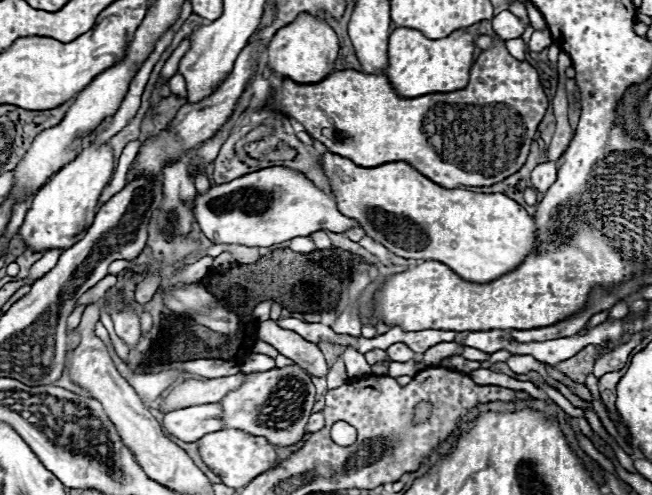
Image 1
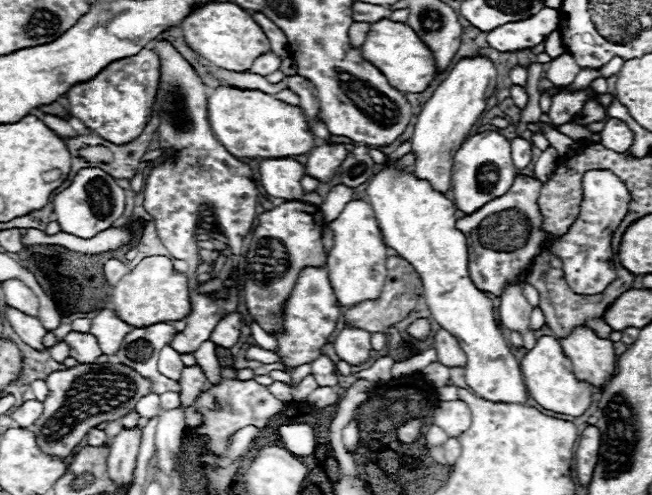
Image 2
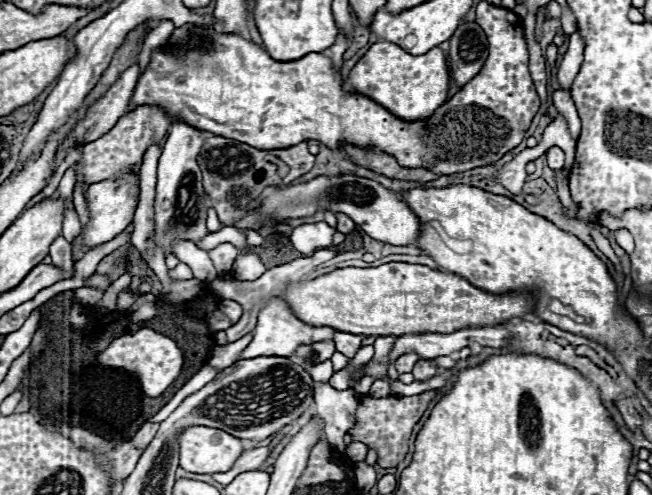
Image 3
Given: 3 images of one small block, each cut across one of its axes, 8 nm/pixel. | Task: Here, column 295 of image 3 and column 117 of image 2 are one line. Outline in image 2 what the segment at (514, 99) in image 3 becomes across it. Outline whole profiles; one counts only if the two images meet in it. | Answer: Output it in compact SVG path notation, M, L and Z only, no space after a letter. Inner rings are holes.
M142 48L134 56L128 56L128 58L122 58L122 60L116 60L116 62L108 64L94 78L74 84L66 92L66 96L70 100L70 114L80 118L86 128L90 128L94 134L102 136L104 140L110 140L112 144L128 144L130 140L136 140L142 134L144 126L150 122L158 86L160 86L160 56L154 50Z

